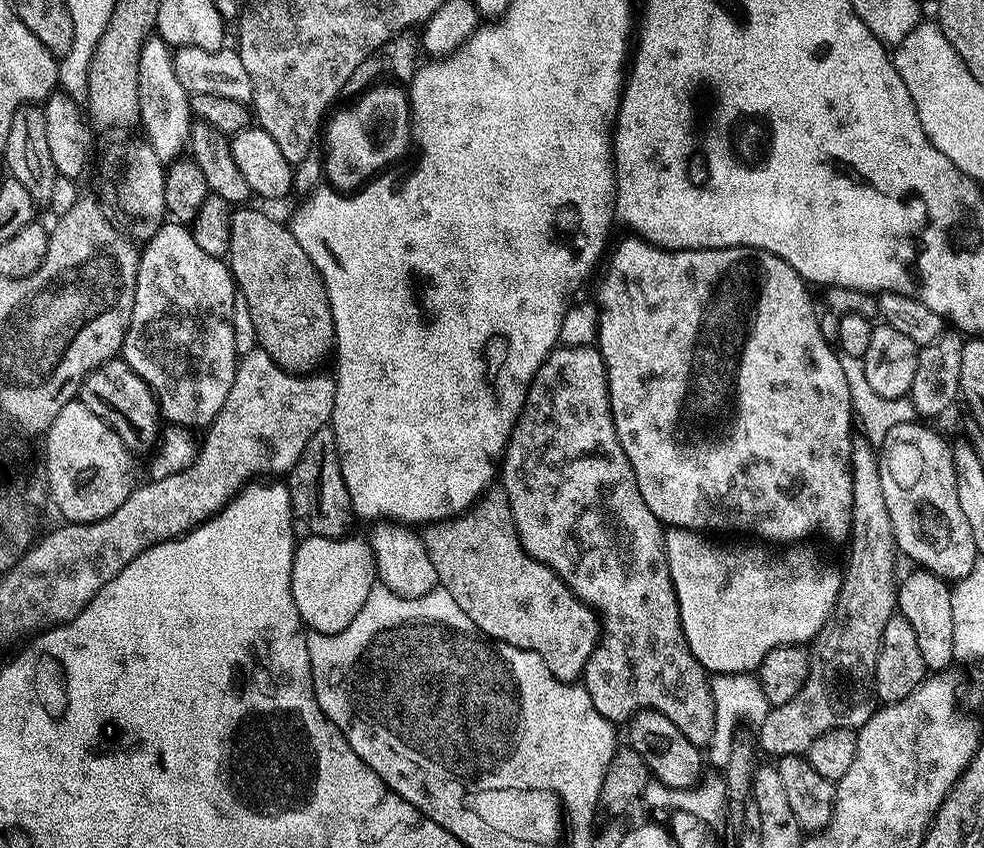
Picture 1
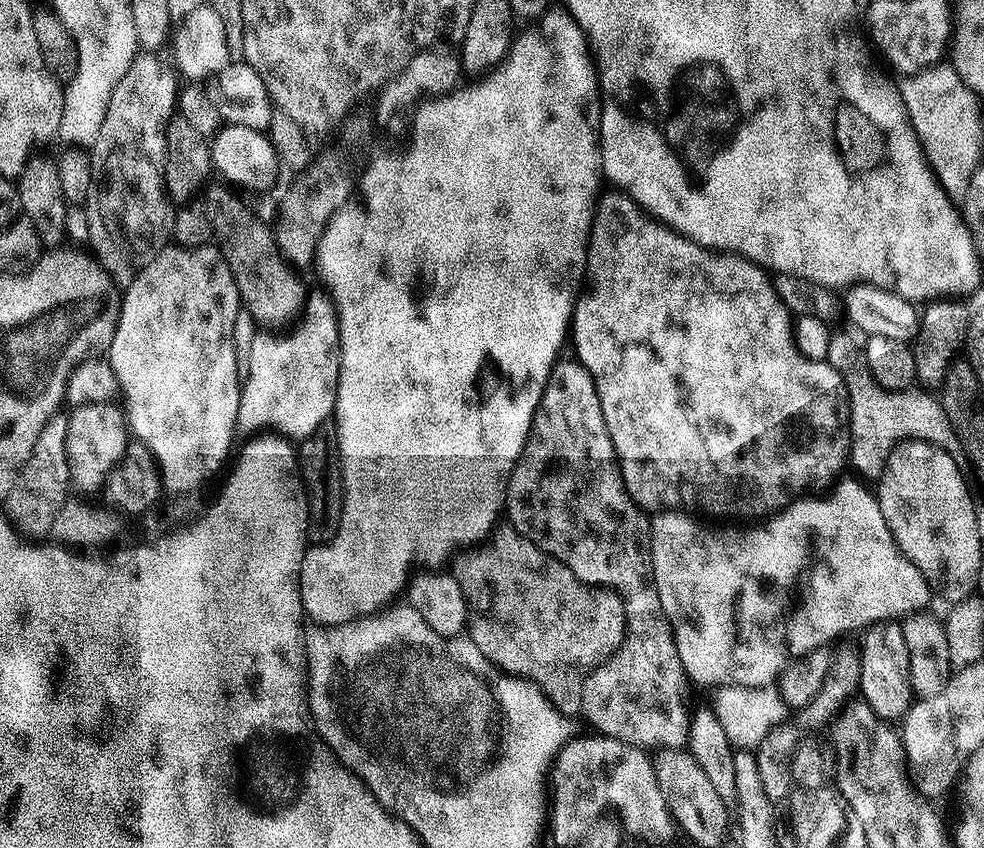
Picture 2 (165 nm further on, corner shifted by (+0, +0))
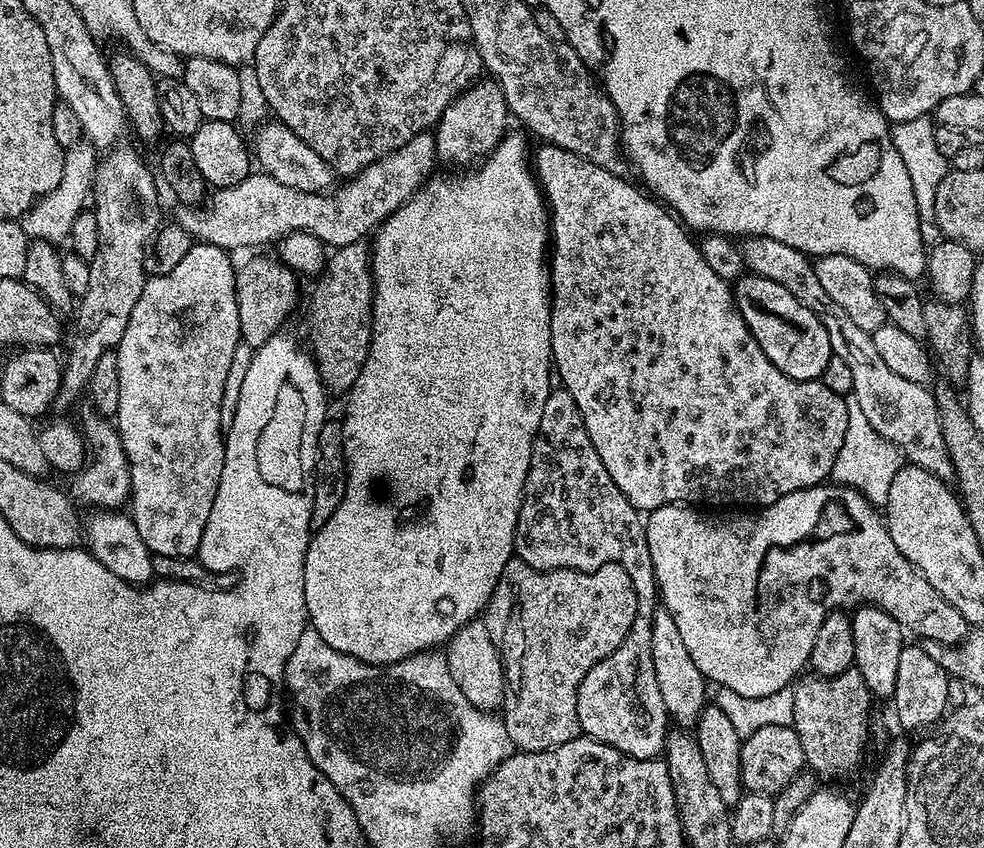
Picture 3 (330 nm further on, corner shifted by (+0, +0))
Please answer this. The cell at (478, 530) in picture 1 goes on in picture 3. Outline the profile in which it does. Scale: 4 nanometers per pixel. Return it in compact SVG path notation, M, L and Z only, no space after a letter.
M513 558L506 562L498 586L482 613L482 621L493 639L504 668L502 719L513 749L541 752L581 735L578 722L578 686L602 658L614 654L633 625L638 598L630 574L617 564L603 564L593 572L555 568L539 572L534 566Z

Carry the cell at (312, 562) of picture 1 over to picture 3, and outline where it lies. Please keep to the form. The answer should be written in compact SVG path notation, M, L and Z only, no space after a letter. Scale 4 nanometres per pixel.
M509 131L500 138L496 148L491 153L481 159L475 166L461 171L464 172L461 176L439 176L439 174L436 174L425 180L424 185L401 208L394 210L394 214L390 214L384 219L384 223L376 229L370 240L370 255L372 257L372 337L370 338L370 350L366 362L362 366L362 374L358 374L358 382L354 382L354 386L346 393L348 405L344 408L344 416L342 415L344 457L346 458L346 470L348 471L348 485L344 491L342 506L338 506L338 510L334 510L334 514L330 514L330 522L326 522L320 528L315 529L314 535L309 539L306 558L304 559L306 610L308 611L311 627L316 628L318 634L322 634L322 642L326 642L326 646L334 646L334 650L358 658L367 664L387 666L399 660L410 658L415 652L436 650L447 645L451 637L456 635L460 628L475 621L487 608L488 600L494 594L494 590L500 581L502 570L506 570L506 562L513 559L514 556L516 523L520 513L520 499L524 496L524 483L530 466L532 443L536 437L538 426L542 422L542 406L546 406L548 393L553 391L554 388L554 365L552 363L552 347L550 346L550 310L552 309L550 217L544 194L540 191L536 173L530 163L529 137L523 131L520 132Z

